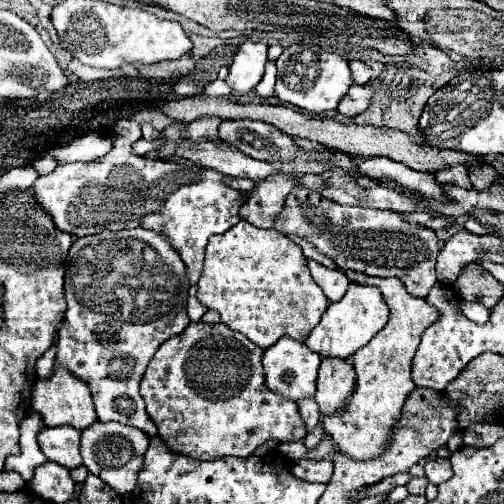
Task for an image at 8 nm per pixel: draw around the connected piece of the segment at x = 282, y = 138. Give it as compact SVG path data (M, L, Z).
M255 119L221 121L219 137L241 153L269 163L293 161L301 153L289 135L281 133L269 123Z

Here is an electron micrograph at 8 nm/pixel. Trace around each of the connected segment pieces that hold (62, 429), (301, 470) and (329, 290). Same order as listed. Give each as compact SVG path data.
M68 425L46 427L38 435L38 444L49 461L55 461L67 469L81 465L77 429Z
M299 459L293 463L291 473L297 479L309 481L309 483L329 483L333 475L333 463L327 459Z
M307 261L307 267L311 271L313 281L317 281L317 285L323 289L325 297L335 303L339 301L345 291L347 291L347 277L341 269L327 269L317 261Z

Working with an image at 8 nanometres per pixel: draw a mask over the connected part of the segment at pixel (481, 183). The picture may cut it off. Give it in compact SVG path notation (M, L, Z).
M469 165L469 179L471 185L481 191L491 187L499 179L499 173L491 165Z

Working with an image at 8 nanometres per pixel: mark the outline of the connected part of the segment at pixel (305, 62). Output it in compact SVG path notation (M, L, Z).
M291 45L285 47L281 57L277 59L277 85L275 95L281 103L299 107L313 115L323 115L325 111L337 109L341 97L351 87L353 77L349 69L349 61L337 53L325 51L317 45Z

